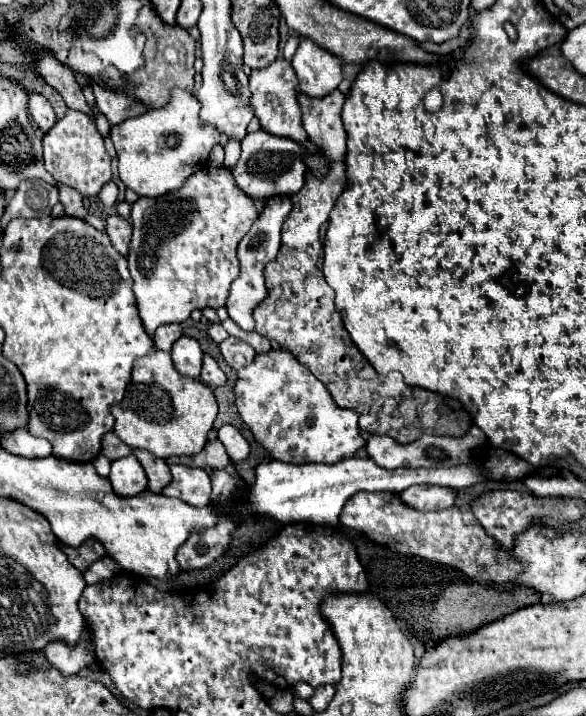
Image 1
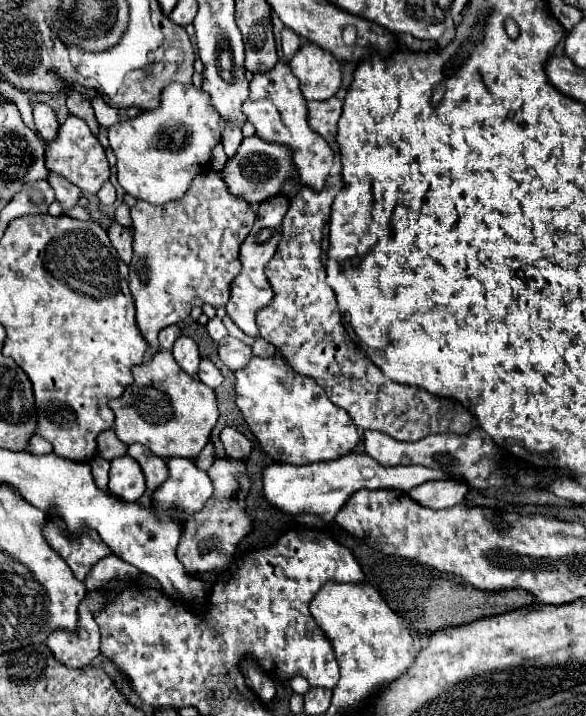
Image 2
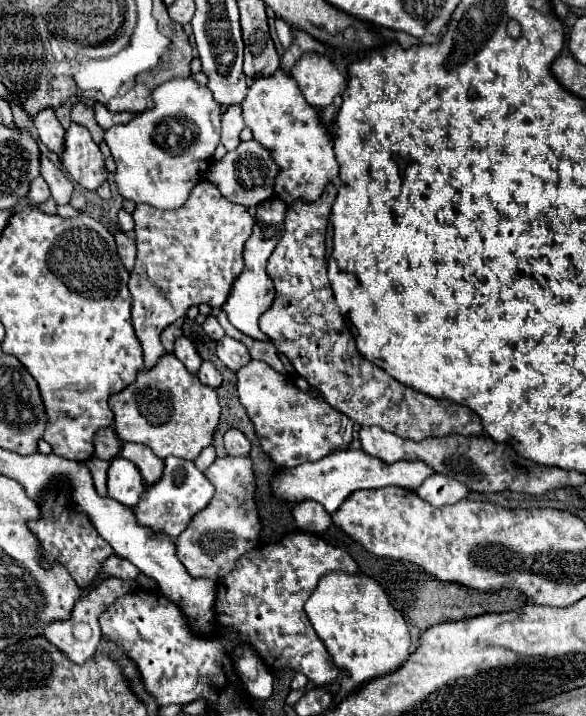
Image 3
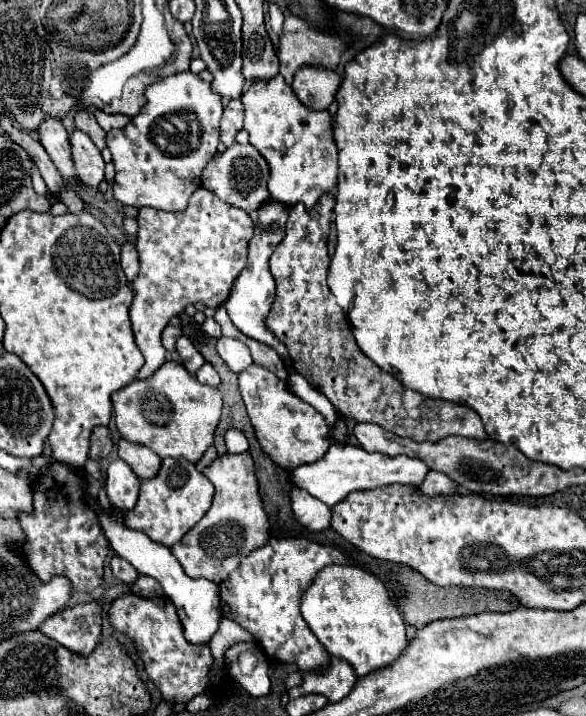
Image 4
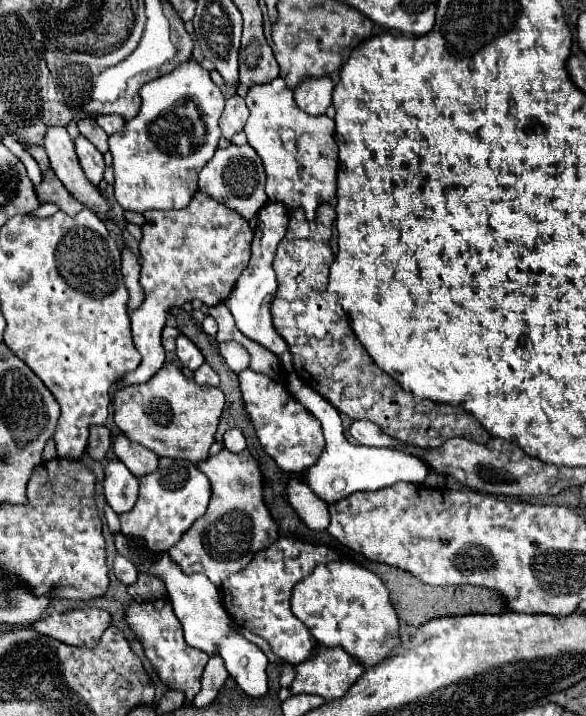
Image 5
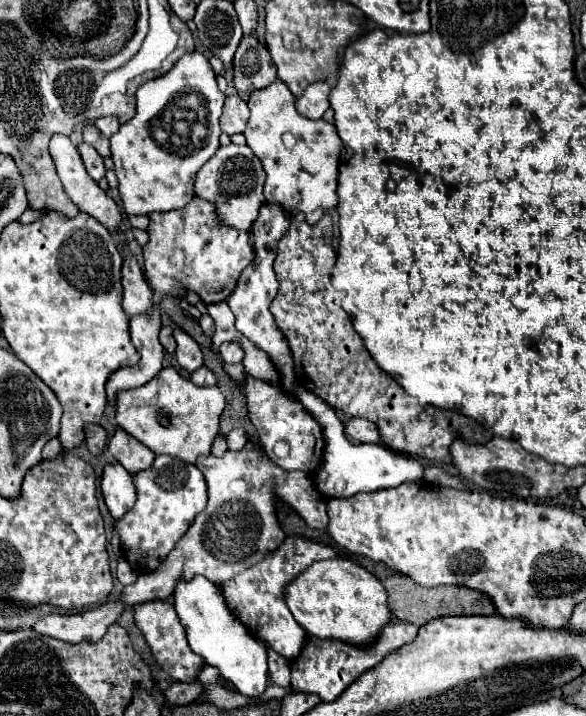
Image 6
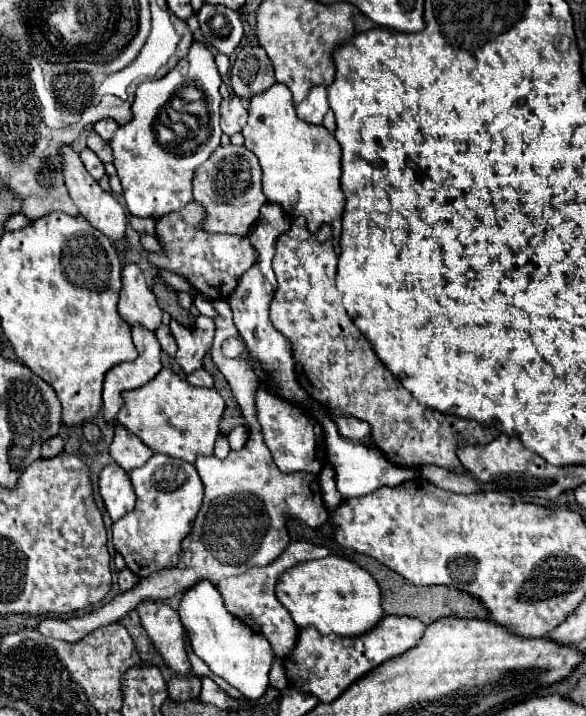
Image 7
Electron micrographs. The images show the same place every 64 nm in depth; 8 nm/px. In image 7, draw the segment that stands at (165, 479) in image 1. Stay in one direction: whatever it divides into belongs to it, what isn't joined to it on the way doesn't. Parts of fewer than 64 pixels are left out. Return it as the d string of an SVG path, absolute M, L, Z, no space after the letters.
M116 424L114 440L110 446L110 456L126 470L134 470L146 464L146 460L152 456L152 452L146 448L144 442L140 442L132 432L128 432L122 424Z

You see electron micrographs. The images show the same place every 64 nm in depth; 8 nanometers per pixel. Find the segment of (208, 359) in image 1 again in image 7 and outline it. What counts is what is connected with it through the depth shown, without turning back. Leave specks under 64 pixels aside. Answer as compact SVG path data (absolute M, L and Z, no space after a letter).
M200 368L200 370L196 370L196 372L192 372L192 374L188 374L188 378L186 378L192 386L214 386L214 380L212 380L212 376L204 370L204 368Z

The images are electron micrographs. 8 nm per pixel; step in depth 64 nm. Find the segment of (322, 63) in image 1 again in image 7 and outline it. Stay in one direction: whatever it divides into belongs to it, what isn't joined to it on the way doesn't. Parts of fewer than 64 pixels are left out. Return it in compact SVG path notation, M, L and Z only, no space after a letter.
M324 86L312 88L308 98L300 106L296 106L298 118L308 122L308 124L322 124L324 114L328 110L330 110L330 106L328 106L328 100L326 100L326 88Z

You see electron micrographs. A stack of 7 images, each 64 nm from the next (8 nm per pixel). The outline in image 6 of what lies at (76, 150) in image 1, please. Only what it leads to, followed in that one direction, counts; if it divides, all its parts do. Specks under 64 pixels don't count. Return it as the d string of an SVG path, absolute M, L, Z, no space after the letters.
M82 142L82 144L78 146L78 152L80 152L80 156L82 156L82 162L84 162L88 174L90 174L96 182L98 182L100 178L104 178L106 168L104 168L102 156L100 156L92 146L88 146L86 142Z

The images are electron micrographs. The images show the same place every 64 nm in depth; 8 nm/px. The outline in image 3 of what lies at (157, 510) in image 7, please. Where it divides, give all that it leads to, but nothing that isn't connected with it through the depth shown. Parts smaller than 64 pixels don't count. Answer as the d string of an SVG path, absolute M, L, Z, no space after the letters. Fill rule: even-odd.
M168 456L164 460L162 478L142 492L140 502L132 510L140 526L150 528L156 534L166 534L170 540L176 540L180 532L184 532L184 528L190 524L192 516L210 504L212 496L214 496L214 488L210 480L194 466L194 462L182 460L176 456ZM158 524L166 528L158 528Z

